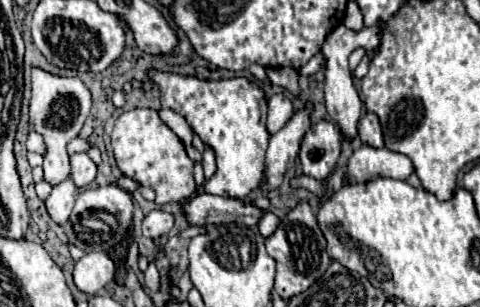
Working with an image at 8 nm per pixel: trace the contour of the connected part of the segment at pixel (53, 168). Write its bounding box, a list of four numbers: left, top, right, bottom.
[28,67,92,185]

